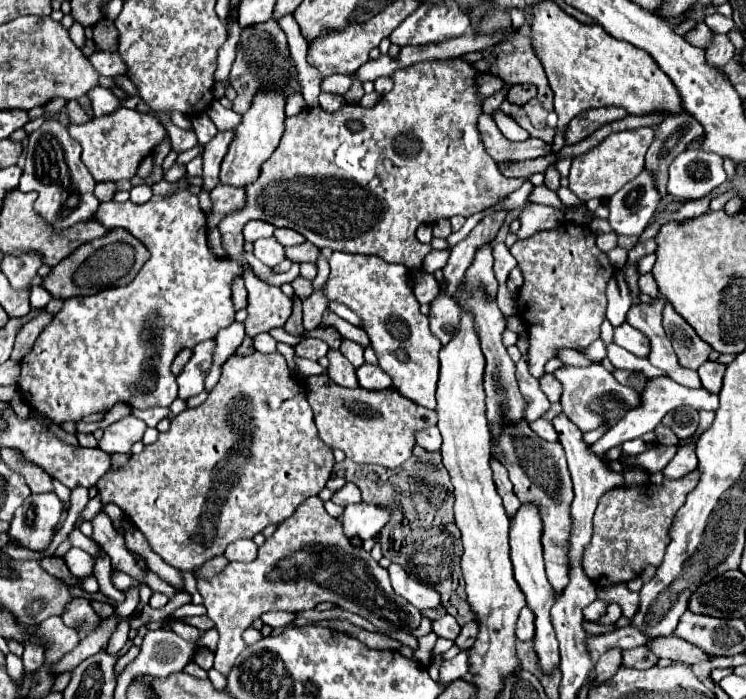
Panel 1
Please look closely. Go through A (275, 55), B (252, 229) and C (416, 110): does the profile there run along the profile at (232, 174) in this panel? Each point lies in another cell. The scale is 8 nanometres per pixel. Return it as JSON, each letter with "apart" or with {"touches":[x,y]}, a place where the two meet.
{"A":{"touches":[261,91]},"B":"apart","C":{"touches":[271,153]}}

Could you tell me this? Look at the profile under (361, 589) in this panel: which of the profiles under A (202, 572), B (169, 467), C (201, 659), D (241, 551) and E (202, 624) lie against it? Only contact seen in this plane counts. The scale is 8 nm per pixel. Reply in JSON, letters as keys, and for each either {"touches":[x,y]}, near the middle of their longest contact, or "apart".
{"A":{"touches":[215,575]},"B":{"touches":[297,507]},"C":{"touches":[213,659]},"D":{"touches":[246,561]},"E":{"touches":[211,620]}}

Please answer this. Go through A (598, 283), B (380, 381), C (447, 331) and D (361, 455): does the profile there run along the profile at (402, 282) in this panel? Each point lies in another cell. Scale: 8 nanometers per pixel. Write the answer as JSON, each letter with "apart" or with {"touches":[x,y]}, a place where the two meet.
{"A":"apart","B":{"touches":[387,374]},"C":{"touches":[432,332]},"D":{"touches":[411,400]}}

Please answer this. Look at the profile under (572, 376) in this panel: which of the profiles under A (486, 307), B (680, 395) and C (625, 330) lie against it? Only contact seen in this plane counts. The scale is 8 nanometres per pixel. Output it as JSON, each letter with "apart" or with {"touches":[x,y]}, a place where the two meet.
{"A":"apart","B":{"touches":[638,406]},"C":"apart"}

